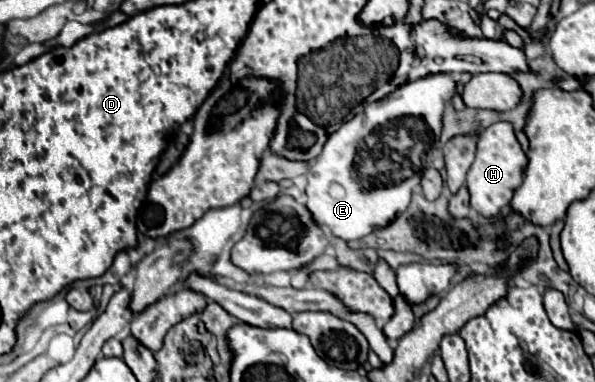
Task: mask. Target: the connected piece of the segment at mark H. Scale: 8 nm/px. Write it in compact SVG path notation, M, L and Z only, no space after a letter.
M497 121L495 125L489 125L477 141L475 161L467 173L471 209L475 209L483 217L495 217L503 207L507 207L511 203L515 189L523 181L525 169L527 169L527 155L521 149L521 145L515 137L515 129L511 129L511 123Z

